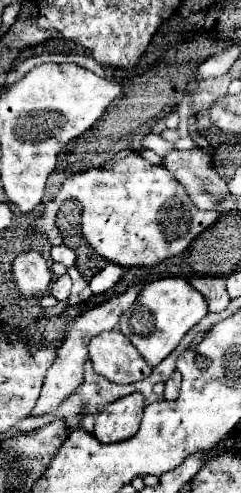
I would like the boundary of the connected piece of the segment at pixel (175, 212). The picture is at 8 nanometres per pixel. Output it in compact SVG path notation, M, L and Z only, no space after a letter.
M131 153L111 167L95 167L65 179L57 197L47 203L35 229L43 231L51 245L65 245L67 235L81 231L89 247L111 263L153 267L183 253L217 219L217 211L197 209L183 185L165 167L151 165L139 153Z

